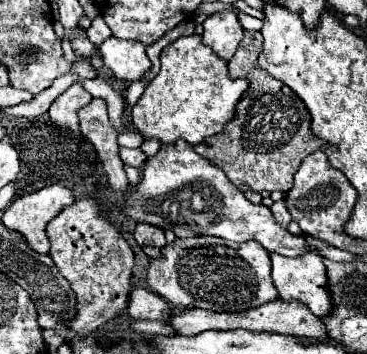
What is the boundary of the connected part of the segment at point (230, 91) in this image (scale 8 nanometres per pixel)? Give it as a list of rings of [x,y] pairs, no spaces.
[[[199,35],[179,37],[161,51],[161,71],[133,105],[133,125],[145,139],[157,139],[161,143],[185,139],[197,145],[205,137],[225,129],[247,85],[247,81],[229,79],[227,63],[219,59],[211,47],[203,45]]]

